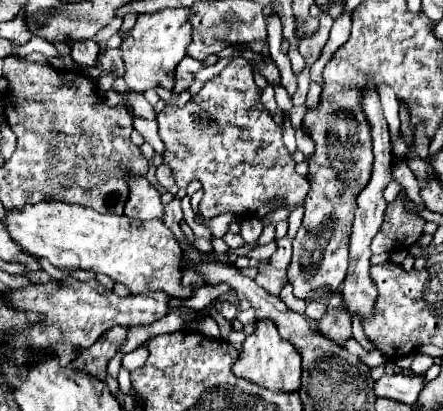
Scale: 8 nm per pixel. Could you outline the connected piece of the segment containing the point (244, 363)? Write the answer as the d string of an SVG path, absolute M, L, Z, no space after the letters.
M260 319L256 323L254 333L250 337L246 337L240 359L236 361L232 371L238 377L246 377L254 383L260 383L262 387L280 389L280 391L298 391L302 363L300 363L300 353L296 353L296 347L292 347L292 343L288 343L286 339L280 337L276 325L268 319Z

